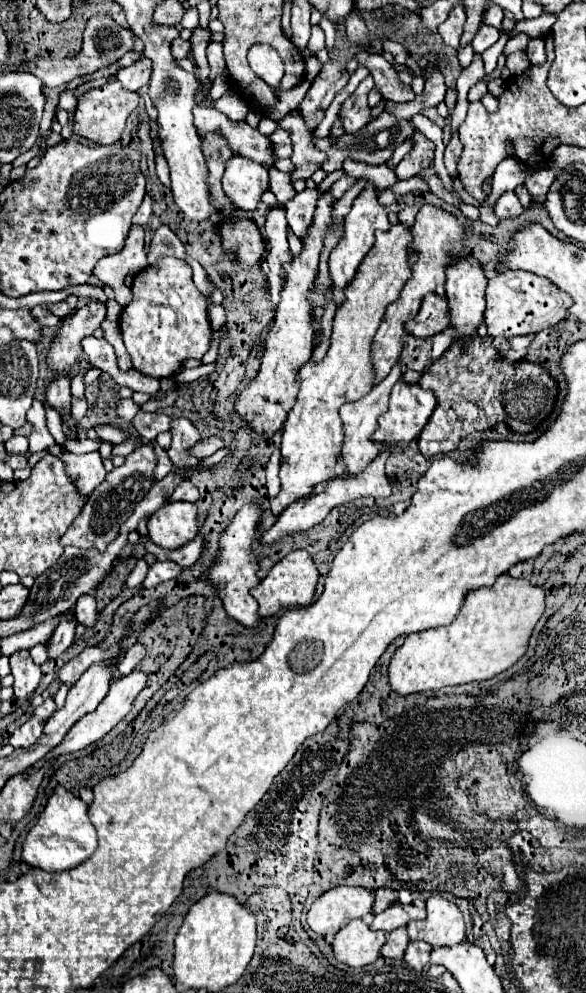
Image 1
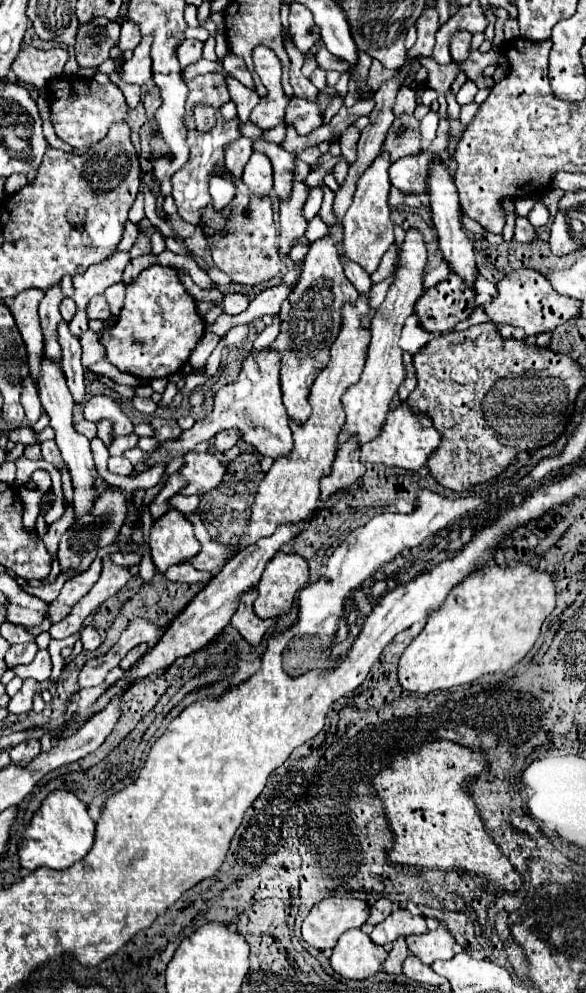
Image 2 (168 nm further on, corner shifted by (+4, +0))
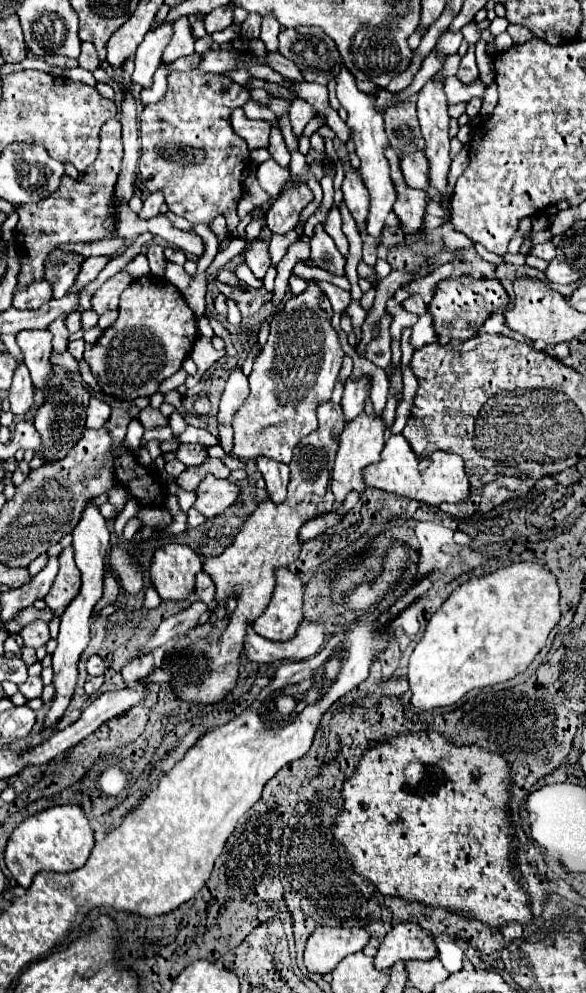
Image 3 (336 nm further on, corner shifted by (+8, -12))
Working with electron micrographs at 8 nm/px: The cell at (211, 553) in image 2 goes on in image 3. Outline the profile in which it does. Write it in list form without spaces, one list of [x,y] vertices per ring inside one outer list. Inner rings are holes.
[[[325,402],[317,408],[317,418],[319,418],[319,428],[305,436],[293,450],[293,460],[289,464],[291,468],[291,480],[289,480],[289,486],[287,486],[287,500],[279,506],[275,506],[271,500],[265,500],[263,504],[257,506],[257,510],[245,520],[243,528],[239,530],[235,542],[219,556],[211,556],[211,558],[205,558],[205,564],[203,564],[203,570],[207,574],[211,574],[215,586],[217,586],[217,608],[211,618],[199,626],[195,626],[193,630],[189,630],[189,634],[185,634],[185,638],[179,638],[175,640],[175,644],[171,648],[167,648],[165,656],[177,656],[177,662],[167,662],[165,658],[165,666],[163,670],[171,674],[171,680],[169,680],[169,688],[173,690],[173,694],[179,698],[179,700],[185,700],[185,702],[191,702],[195,706],[209,706],[209,704],[217,704],[221,702],[237,684],[237,678],[239,678],[239,656],[243,652],[243,638],[245,638],[245,632],[247,632],[247,626],[255,622],[255,616],[259,612],[263,612],[273,596],[273,588],[275,588],[275,570],[277,568],[285,568],[289,566],[291,562],[297,560],[299,556],[299,528],[315,518],[315,516],[321,516],[321,514],[327,514],[333,510],[333,494],[331,494],[331,488],[329,488],[329,482],[331,482],[331,466],[333,466],[333,460],[335,460],[335,434],[339,434],[339,430],[343,430],[345,422],[343,422],[343,410],[341,406],[333,404],[333,402]],[[227,598],[237,598],[237,606],[231,614],[225,614],[225,602]],[[217,620],[227,620],[227,628],[223,630],[223,634],[219,638],[209,638],[209,632],[211,628],[215,626]]]

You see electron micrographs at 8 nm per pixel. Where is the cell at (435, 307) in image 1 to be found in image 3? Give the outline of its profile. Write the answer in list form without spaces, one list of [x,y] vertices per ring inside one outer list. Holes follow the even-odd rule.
[[[451,276],[437,284],[429,312],[435,318],[435,332],[445,340],[467,340],[473,338],[483,322],[497,310],[509,304],[509,296],[497,278],[473,278],[473,276]]]

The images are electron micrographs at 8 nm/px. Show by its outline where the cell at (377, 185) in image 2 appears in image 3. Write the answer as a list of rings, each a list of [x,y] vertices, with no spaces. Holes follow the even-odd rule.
[[[343,68],[341,74],[337,76],[337,98],[339,98],[341,106],[349,112],[347,126],[353,128],[353,144],[355,144],[357,156],[361,158],[359,170],[361,170],[361,176],[365,180],[369,196],[371,196],[371,208],[369,208],[369,218],[367,218],[367,234],[373,236],[375,240],[381,240],[385,216],[391,212],[395,198],[397,198],[395,186],[393,186],[391,174],[389,174],[389,162],[383,154],[385,146],[387,146],[387,134],[383,130],[383,116],[373,110],[373,98],[355,86],[355,78],[353,78],[353,74],[349,74],[347,68]]]

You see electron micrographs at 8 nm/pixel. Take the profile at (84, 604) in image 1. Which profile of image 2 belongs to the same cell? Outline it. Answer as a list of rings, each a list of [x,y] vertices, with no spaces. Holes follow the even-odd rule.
[[[85,626],[85,628],[81,628],[79,634],[81,634],[81,644],[83,644],[85,650],[93,652],[93,650],[99,648],[101,636],[99,636],[99,632],[95,630],[95,626]]]

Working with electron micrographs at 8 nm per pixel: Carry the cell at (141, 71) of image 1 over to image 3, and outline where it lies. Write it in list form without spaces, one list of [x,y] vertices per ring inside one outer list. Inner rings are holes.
[[[163,22],[161,26],[145,34],[135,54],[135,72],[133,72],[135,84],[143,88],[149,88],[153,84],[153,74],[161,64],[161,54],[167,48],[167,42],[171,40],[171,30],[173,22]]]

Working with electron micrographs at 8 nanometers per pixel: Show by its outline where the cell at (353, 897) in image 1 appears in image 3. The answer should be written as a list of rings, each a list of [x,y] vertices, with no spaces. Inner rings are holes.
[[[319,926],[305,946],[303,964],[309,972],[329,974],[347,954],[361,952],[369,942],[365,928],[327,928]]]

